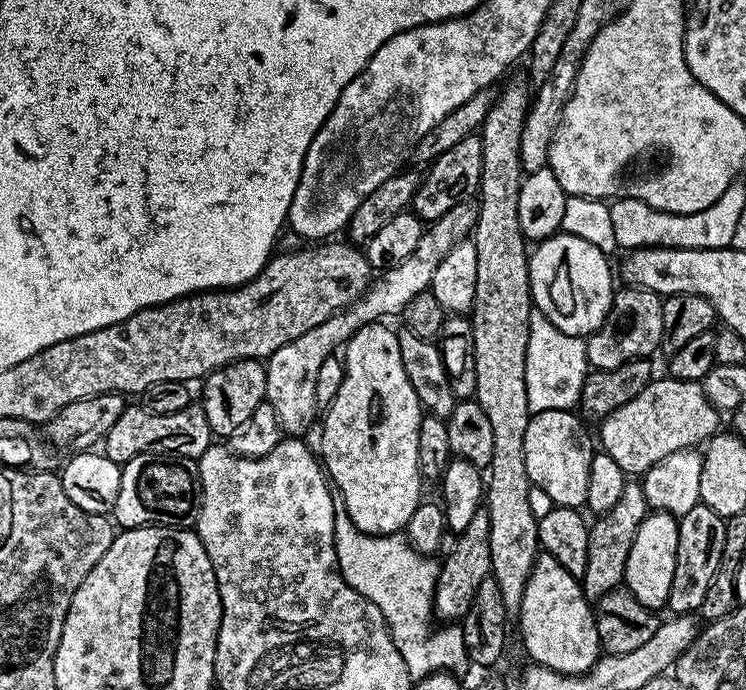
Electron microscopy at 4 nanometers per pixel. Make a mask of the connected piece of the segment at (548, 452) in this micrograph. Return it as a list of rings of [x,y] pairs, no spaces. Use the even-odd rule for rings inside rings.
[[[546,409],[537,412],[526,426],[526,474],[528,481],[562,508],[583,509],[587,505],[587,487],[590,486],[591,460],[594,455],[588,441],[585,421],[575,411]]]

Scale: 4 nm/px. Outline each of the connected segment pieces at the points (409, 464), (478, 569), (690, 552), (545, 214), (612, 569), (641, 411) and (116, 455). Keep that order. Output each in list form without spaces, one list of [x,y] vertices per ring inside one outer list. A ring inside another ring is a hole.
[[[384,322],[367,324],[349,338],[342,352],[342,387],[338,389],[332,405],[323,413],[324,429],[320,432],[320,448],[318,447],[319,459],[326,469],[327,479],[334,485],[342,501],[343,511],[344,508],[348,511],[353,526],[360,531],[357,533],[365,537],[399,533],[406,528],[415,508],[422,503],[422,477],[418,460],[422,407],[403,369],[397,333],[386,325]]]
[[[481,508],[474,514],[466,530],[457,535],[454,550],[448,552],[441,561],[438,582],[435,584],[433,613],[446,622],[462,620],[473,604],[474,594],[482,582],[491,575],[489,514]]]
[[[698,503],[689,513],[679,517],[678,546],[676,565],[670,590],[667,611],[672,614],[696,614],[702,606],[702,598],[706,598],[706,589],[720,565],[724,549],[725,517],[714,514],[710,506]]]
[[[551,168],[529,173],[520,185],[519,226],[529,241],[545,238],[528,257],[534,308],[567,335],[587,338],[596,332],[611,310],[614,287],[606,255],[591,242],[561,231],[566,194]],[[556,232],[557,236],[550,236]]]
[[[628,482],[622,490],[622,496],[618,502],[607,512],[599,513],[591,521],[588,529],[588,553],[586,554],[586,570],[582,577],[582,587],[589,601],[597,602],[606,594],[625,583],[624,571],[630,548],[634,544],[634,538],[638,533],[644,519],[650,513],[646,494],[640,482]]]
[[[653,379],[638,398],[630,398],[626,406],[618,406],[618,410],[599,421],[603,451],[617,462],[625,474],[646,473],[662,462],[662,458],[670,458],[670,454],[703,445],[721,427],[721,413],[706,398],[703,383],[663,379]]]
[[[191,402],[184,409],[168,414],[150,413],[141,406],[128,406],[125,407],[122,418],[118,418],[114,426],[110,426],[107,436],[102,441],[102,452],[121,466],[143,452],[199,461],[200,455],[213,440],[214,433],[208,421],[207,411],[199,403]]]

